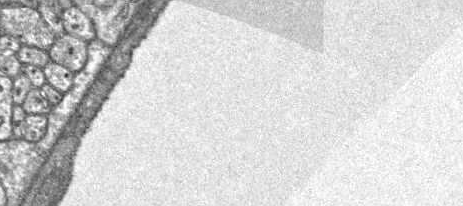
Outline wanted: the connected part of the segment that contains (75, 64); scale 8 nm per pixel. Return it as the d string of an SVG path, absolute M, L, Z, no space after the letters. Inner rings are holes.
M64 33L57 37L48 50L50 60L68 68L73 73L80 71L87 60L87 42Z

